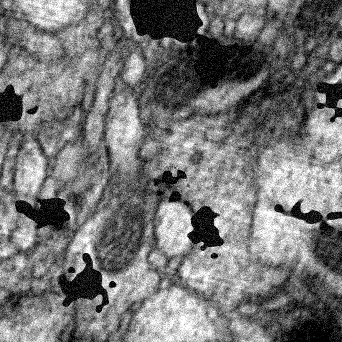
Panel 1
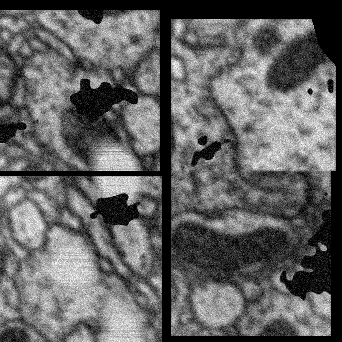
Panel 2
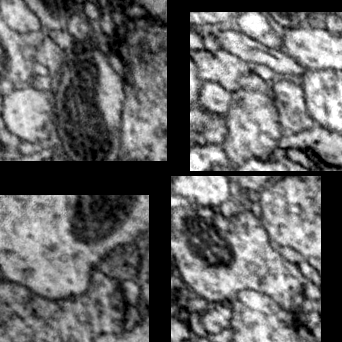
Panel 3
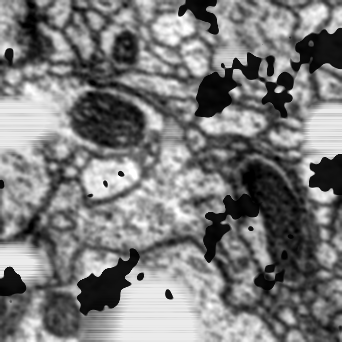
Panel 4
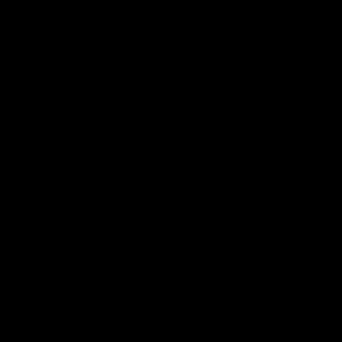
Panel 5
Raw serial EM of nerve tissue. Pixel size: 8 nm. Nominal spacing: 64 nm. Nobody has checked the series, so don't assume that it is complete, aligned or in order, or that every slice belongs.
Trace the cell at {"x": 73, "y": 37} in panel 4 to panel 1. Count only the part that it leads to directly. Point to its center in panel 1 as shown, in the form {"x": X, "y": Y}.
{"x": 23, "y": 266}

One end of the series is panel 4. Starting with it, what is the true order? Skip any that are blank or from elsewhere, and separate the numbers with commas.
4, 2, 1, 3

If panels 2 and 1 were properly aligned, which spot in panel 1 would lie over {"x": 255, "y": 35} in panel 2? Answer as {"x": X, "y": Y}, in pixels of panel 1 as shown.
{"x": 306, "y": 288}

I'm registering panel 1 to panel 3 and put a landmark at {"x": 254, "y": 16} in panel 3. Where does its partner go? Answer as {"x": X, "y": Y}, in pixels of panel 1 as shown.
{"x": 140, "y": 69}

